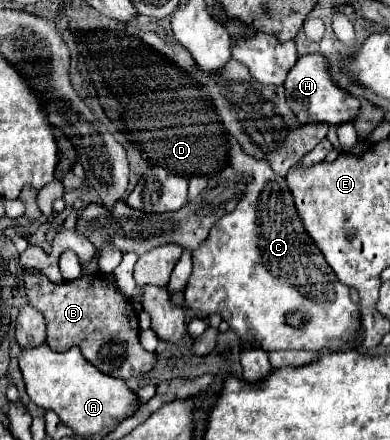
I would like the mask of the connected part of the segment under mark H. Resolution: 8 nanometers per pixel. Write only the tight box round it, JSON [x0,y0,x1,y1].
[285,55,359,125]

